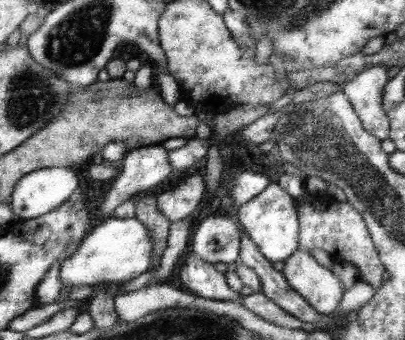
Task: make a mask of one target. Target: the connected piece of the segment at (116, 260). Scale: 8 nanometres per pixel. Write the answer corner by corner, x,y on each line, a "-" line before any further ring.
110,218
95,224
87,235
77,243
77,248
60,261
58,266
58,279
62,283
62,288
76,289
76,286
88,286
90,288
100,287
107,283
126,283
140,276
149,269
150,262
154,262
153,239
148,234
148,227
139,219
134,218

